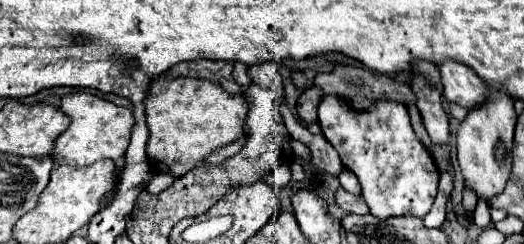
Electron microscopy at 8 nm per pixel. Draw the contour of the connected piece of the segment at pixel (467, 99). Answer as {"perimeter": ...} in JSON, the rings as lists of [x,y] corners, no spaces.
{"perimeter":[[[445,59],[441,65],[441,81],[443,81],[443,95],[447,101],[455,101],[465,109],[475,107],[487,95],[485,81],[467,65]]]}

